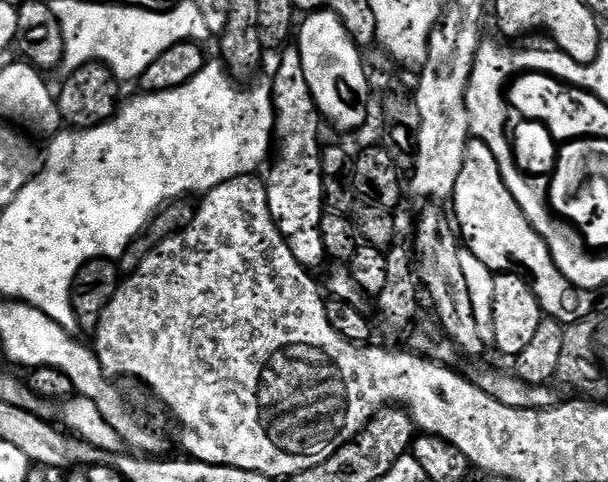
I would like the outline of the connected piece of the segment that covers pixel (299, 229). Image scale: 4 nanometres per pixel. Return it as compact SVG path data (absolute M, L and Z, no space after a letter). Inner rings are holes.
M289 45L280 55L281 64L278 65L273 79L271 78L275 158L272 160L273 168L267 174L267 201L275 225L283 241L287 241L287 249L295 253L295 261L299 261L299 265L307 269L314 269L313 267L321 267L327 263L321 232L321 222L327 210L321 164L323 120L315 105L311 85L307 85L307 73L303 73L300 50Z

